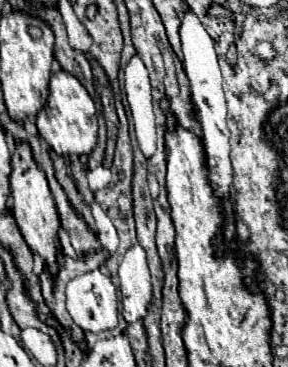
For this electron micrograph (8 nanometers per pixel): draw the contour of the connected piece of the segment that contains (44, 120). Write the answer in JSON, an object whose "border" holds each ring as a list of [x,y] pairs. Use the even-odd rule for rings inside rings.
{"border":[[[59,71],[51,77],[49,83],[49,101],[37,115],[39,137],[61,157],[69,159],[71,155],[89,155],[97,145],[97,115],[95,103],[89,97],[87,89],[69,73]]]}

